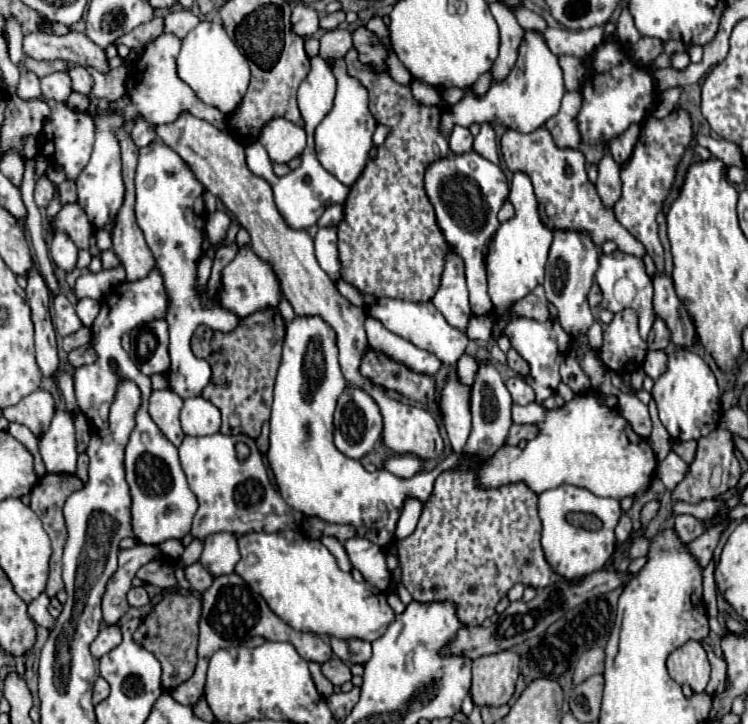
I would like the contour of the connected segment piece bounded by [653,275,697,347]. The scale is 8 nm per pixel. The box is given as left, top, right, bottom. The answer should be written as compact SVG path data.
M655 275L653 285L655 285L655 297L653 297L655 313L667 323L671 331L671 341L679 347L693 345L697 341L697 331L673 289L673 279L667 275L663 277Z

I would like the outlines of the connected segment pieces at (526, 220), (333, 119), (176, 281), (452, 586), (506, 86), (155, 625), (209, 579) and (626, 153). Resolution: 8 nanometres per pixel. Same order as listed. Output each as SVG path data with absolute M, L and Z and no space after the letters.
M519 171L513 173L509 201L513 203L517 213L513 219L501 223L501 227L495 231L493 239L489 241L487 255L485 255L487 293L493 301L497 315L505 315L515 301L523 299L527 293L531 293L537 285L543 283L547 253L553 241L553 231L547 229L539 219L533 185L525 173L519 173Z
M337 59L331 63L331 67L333 67L333 75L337 77L337 95L333 109L325 115L325 119L315 129L315 151L319 163L341 183L351 187L369 161L369 151L373 149L373 133L377 121L367 107L365 87L357 79L347 75L345 61Z
M159 139L153 141L151 145L139 149L139 165L137 165L137 175L135 175L135 191L137 191L137 199L135 199L135 219L139 229L145 235L145 241L157 261L157 269L163 277L163 285L167 291L167 323L169 323L169 357L171 357L171 365L167 371L167 381L169 381L169 389L173 393L177 393L181 399L187 397L197 397L201 395L201 391L207 387L209 379L211 379L211 367L207 363L207 359L197 359L191 353L189 341L191 335L195 333L195 329L199 325L209 325L211 329L217 331L233 331L239 323L239 317L225 309L219 303L219 293L213 297L207 297L207 289L199 289L197 291L197 261L203 253L203 237L205 237L205 201L203 201L203 185L197 181L197 177L191 173L189 167L185 167L183 159L169 149L165 143L161 143Z
M463 457L461 459L461 465L453 471L445 471L437 477L435 481L435 491L431 495L431 499L425 503L423 507L423 513L421 513L421 519L417 523L417 529L401 539L401 541L395 541L395 547L397 547L397 555L399 555L399 569L401 569L401 583L403 587L413 595L415 601L443 601L443 599L449 599L453 603L457 603L457 615L461 619L463 625L467 627L475 627L475 625L481 625L487 617L493 615L495 611L495 605L499 603L501 597L507 595L507 591L515 585L515 583L523 583L523 585L531 585L535 589L539 587L547 587L555 581L559 581L561 577L557 573L553 573L553 569L547 565L545 557L543 557L543 549L539 545L541 541L541 519L537 515L537 495L523 483L511 483L511 485L503 485L499 489L479 489L477 487L477 467L479 467L479 461L473 459L473 457Z
M525 31L517 53L519 55L511 73L501 83L493 83L485 95L475 95L473 91L467 91L459 103L441 113L439 131L445 137L451 135L455 125L469 127L471 123L483 125L493 121L501 123L507 129L531 133L537 127L545 125L545 121L559 111L561 97L565 93L563 71L559 67L557 55L553 55L547 47L545 37L539 31Z
M179 593L165 595L143 619L141 627L135 631L133 641L147 651L151 651L157 661L161 663L161 685L163 689L171 691L183 681L187 681L197 663L197 637L199 637L199 619L201 619L201 601L191 595L183 597Z
M193 563L193 565L185 567L185 577L191 583L191 589L195 589L199 593L207 591L213 583L213 575L207 569L203 569L201 563Z
M631 123L625 133L611 139L611 143L609 143L611 155L615 157L615 161L619 165L623 165L623 161L627 161L627 157L631 157L631 149L635 147L637 139L639 139L639 125L637 123Z

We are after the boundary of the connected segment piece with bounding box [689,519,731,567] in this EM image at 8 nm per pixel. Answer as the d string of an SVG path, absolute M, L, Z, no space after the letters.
M723 519L721 523L711 525L703 535L699 535L695 541L689 543L691 553L695 553L695 557L699 557L699 561L703 561L703 567L707 567L707 563L711 561L711 557L713 557L713 549L717 547L719 537L721 537L721 533L725 531L725 527L727 527L729 523L731 523L729 519Z

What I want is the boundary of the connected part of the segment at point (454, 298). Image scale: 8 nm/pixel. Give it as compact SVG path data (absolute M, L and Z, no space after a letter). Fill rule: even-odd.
M453 251L445 259L445 271L441 277L439 291L431 299L431 303L441 311L447 323L459 331L467 331L467 323L471 319L469 297L465 287L465 271L463 261Z

